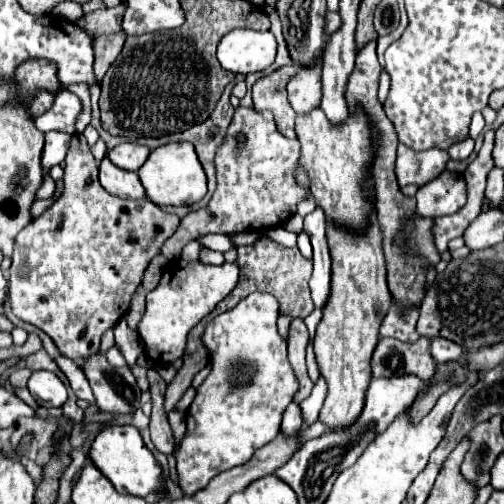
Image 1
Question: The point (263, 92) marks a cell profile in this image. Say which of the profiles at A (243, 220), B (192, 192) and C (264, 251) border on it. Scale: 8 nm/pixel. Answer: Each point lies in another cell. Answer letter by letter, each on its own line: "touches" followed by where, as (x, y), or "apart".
A: touches (274, 123)
B: apart
C: apart

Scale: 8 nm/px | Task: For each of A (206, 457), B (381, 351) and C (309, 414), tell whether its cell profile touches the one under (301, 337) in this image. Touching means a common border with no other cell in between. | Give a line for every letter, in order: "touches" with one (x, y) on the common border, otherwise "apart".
A: touches (293, 370)
B: apart
C: touches (309, 394)

